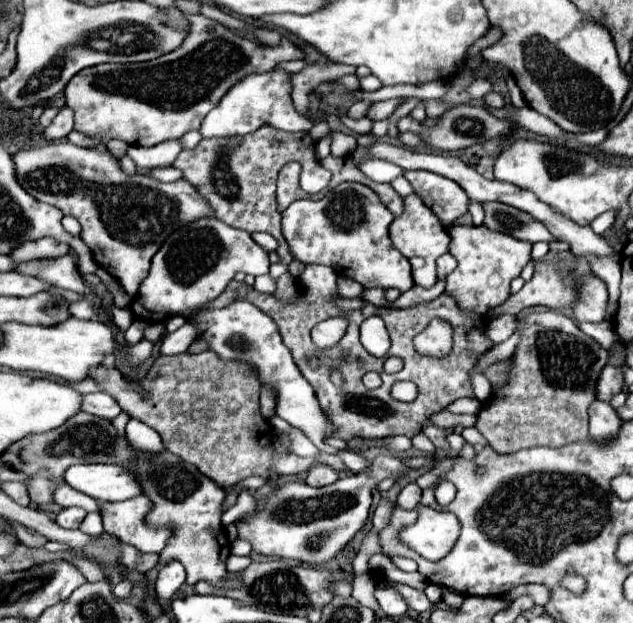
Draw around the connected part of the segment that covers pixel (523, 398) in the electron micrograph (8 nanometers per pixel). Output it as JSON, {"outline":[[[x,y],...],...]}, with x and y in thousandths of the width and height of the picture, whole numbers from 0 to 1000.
{"outline":[[[880,498],[864,501],[845,501],[833,510],[820,514],[807,504],[785,507],[773,517],[769,536],[779,546],[779,552],[798,549],[810,533],[823,533],[826,546],[817,555],[810,568],[810,604],[801,620],[795,620],[785,629],[785,639],[773,639],[769,652],[754,665],[750,687],[766,700],[766,706],[776,713],[776,719],[788,729],[810,729],[826,719],[845,719],[845,716],[870,716],[886,719],[893,713],[921,709],[930,703],[927,681],[930,681],[930,652],[940,645],[940,620],[946,610],[946,600],[953,587],[962,578],[962,565],[949,559],[937,543],[921,536],[915,523],[893,504]]]}

